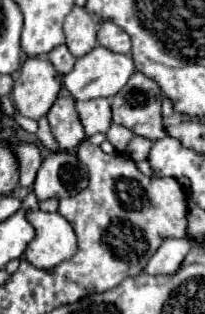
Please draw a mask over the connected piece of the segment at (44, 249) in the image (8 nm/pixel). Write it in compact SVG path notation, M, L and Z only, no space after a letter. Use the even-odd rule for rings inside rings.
M35 211L27 215L37 235L27 245L25 257L37 269L53 269L77 253L77 237L69 221L59 213Z

